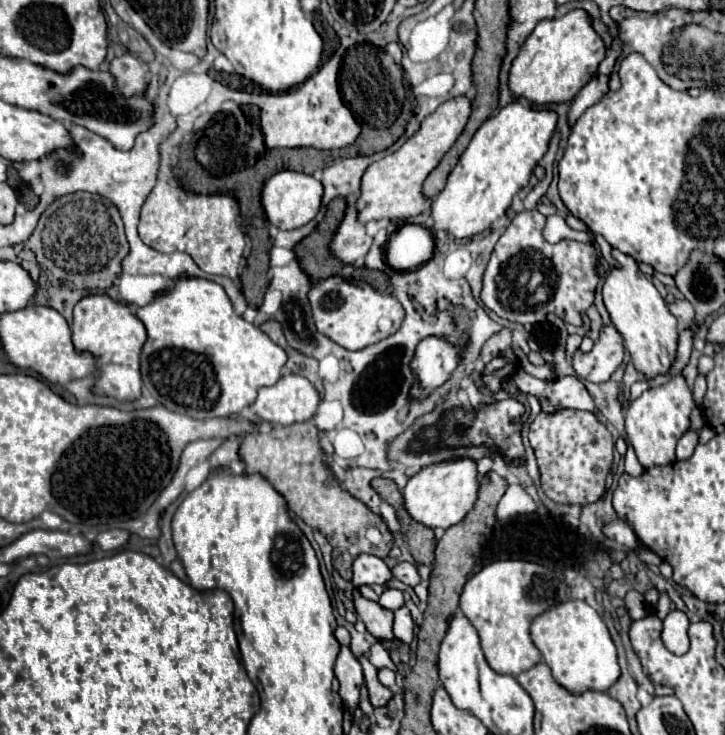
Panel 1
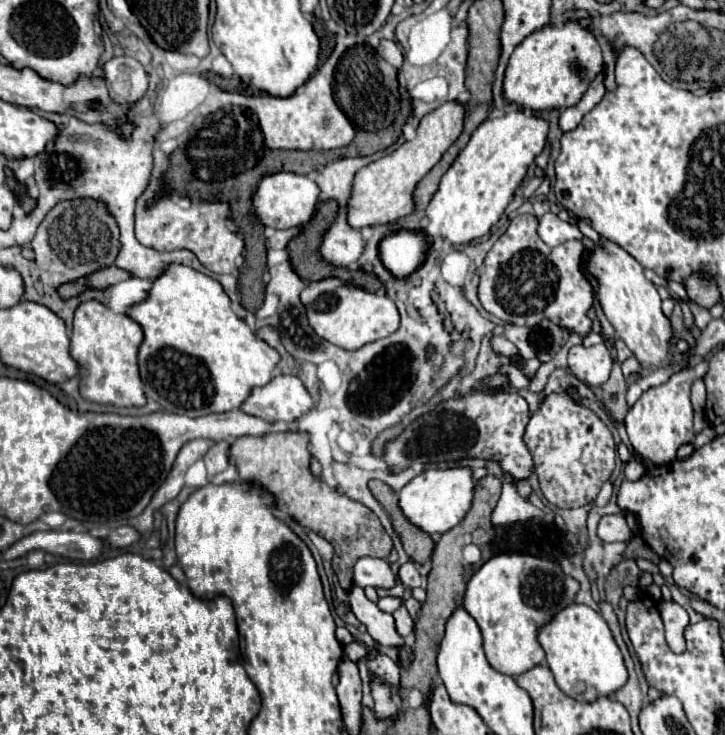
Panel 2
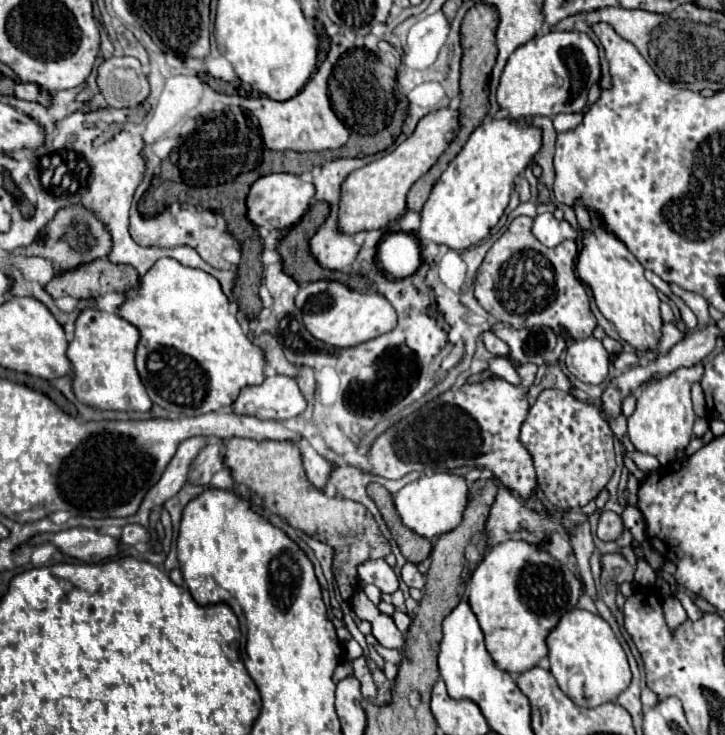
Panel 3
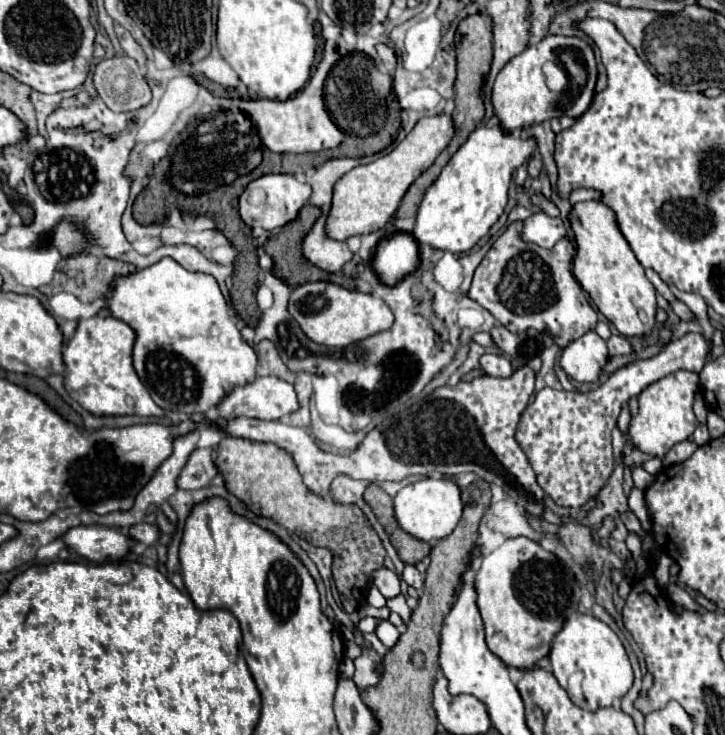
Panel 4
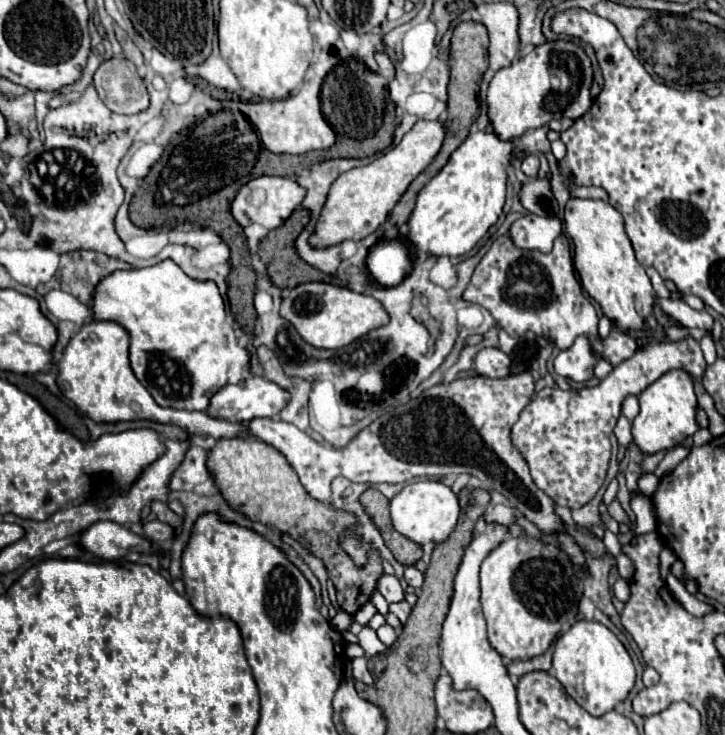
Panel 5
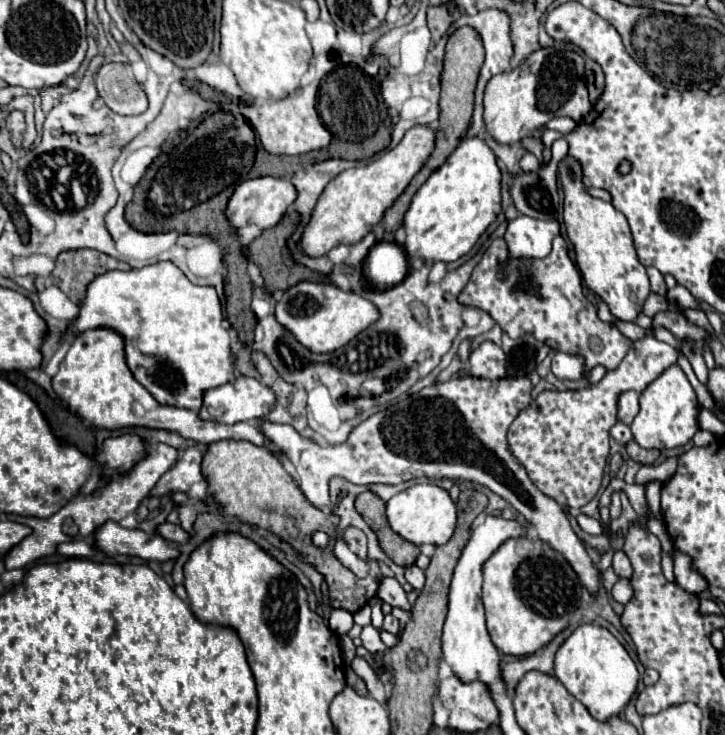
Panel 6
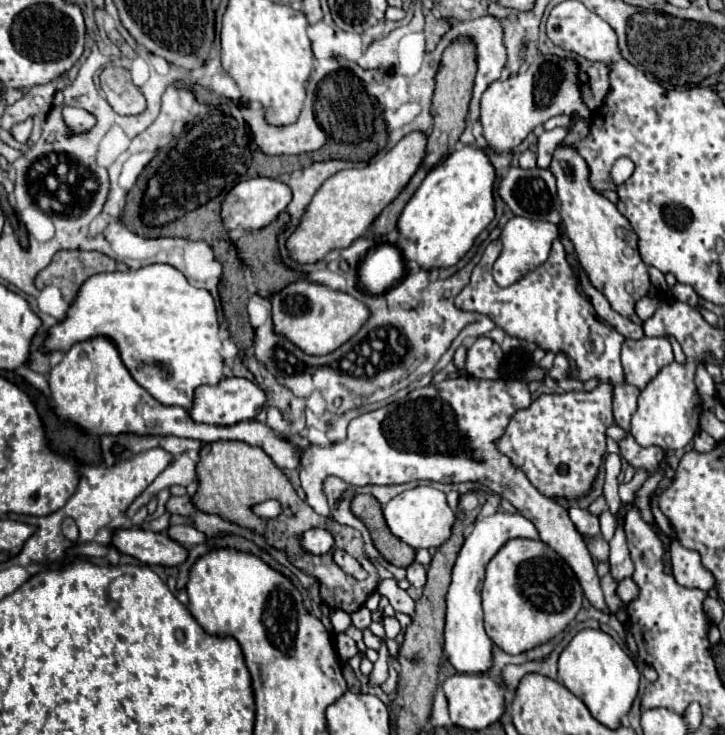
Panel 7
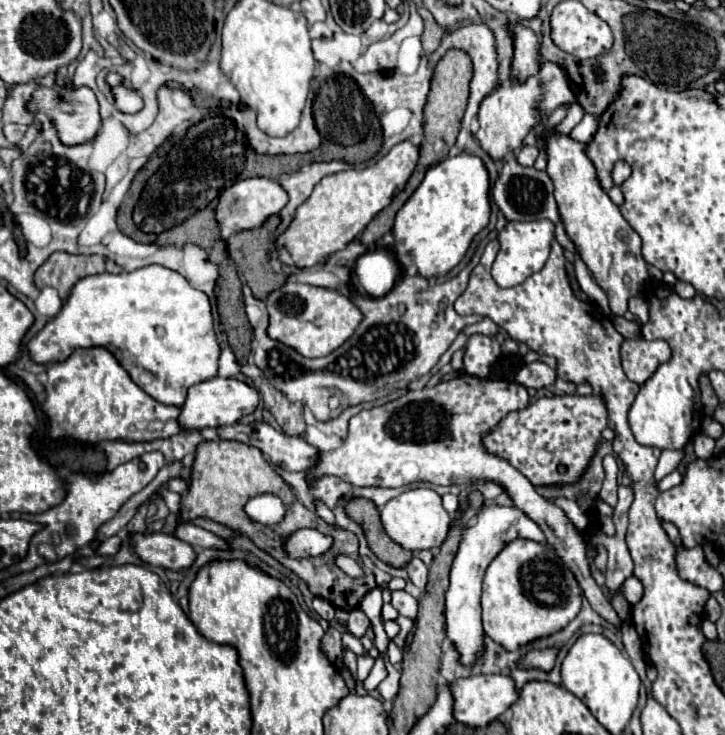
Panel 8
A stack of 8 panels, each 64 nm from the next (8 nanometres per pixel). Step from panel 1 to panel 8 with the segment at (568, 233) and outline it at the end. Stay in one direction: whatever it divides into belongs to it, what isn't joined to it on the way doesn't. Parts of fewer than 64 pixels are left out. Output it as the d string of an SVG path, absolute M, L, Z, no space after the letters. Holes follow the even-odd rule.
M530 220L530 222L508 222L500 234L500 252L492 264L492 278L498 286L510 288L524 282L530 274L538 272L550 254L550 242L554 240L554 224L550 220Z

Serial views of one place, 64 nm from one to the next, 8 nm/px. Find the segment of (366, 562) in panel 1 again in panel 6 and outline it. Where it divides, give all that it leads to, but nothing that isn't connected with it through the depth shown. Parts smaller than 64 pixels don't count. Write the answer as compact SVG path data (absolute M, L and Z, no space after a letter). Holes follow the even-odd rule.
M382 578L378 586L378 598L388 602L390 606L400 606L402 610L410 610L410 604L406 600L406 592L398 584L396 578Z

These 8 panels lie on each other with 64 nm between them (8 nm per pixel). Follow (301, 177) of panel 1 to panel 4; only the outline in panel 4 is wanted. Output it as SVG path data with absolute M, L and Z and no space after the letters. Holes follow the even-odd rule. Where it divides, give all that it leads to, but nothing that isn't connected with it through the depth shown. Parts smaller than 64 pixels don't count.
M266 174L246 186L244 194L240 196L240 216L248 226L262 226L264 230L278 232L298 216L302 206L310 200L310 194L312 188L292 174Z

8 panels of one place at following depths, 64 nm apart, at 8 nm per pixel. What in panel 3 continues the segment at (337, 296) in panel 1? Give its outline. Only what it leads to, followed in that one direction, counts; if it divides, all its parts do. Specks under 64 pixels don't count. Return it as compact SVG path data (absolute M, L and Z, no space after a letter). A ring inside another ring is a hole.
M318 280L302 286L296 294L296 306L302 310L302 318L310 334L336 348L350 348L378 338L394 330L398 322L396 310L388 300L384 300L384 296L362 294L336 280Z

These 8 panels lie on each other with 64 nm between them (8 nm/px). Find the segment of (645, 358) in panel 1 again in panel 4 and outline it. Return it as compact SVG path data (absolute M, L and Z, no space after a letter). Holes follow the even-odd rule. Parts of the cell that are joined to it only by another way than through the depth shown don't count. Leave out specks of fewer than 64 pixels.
M580 202L572 208L570 214L574 238L576 238L576 256L574 256L574 276L582 288L590 294L596 308L616 326L624 338L646 338L656 328L656 288L644 276L642 264L636 260L628 242L624 240L614 212L600 202Z

